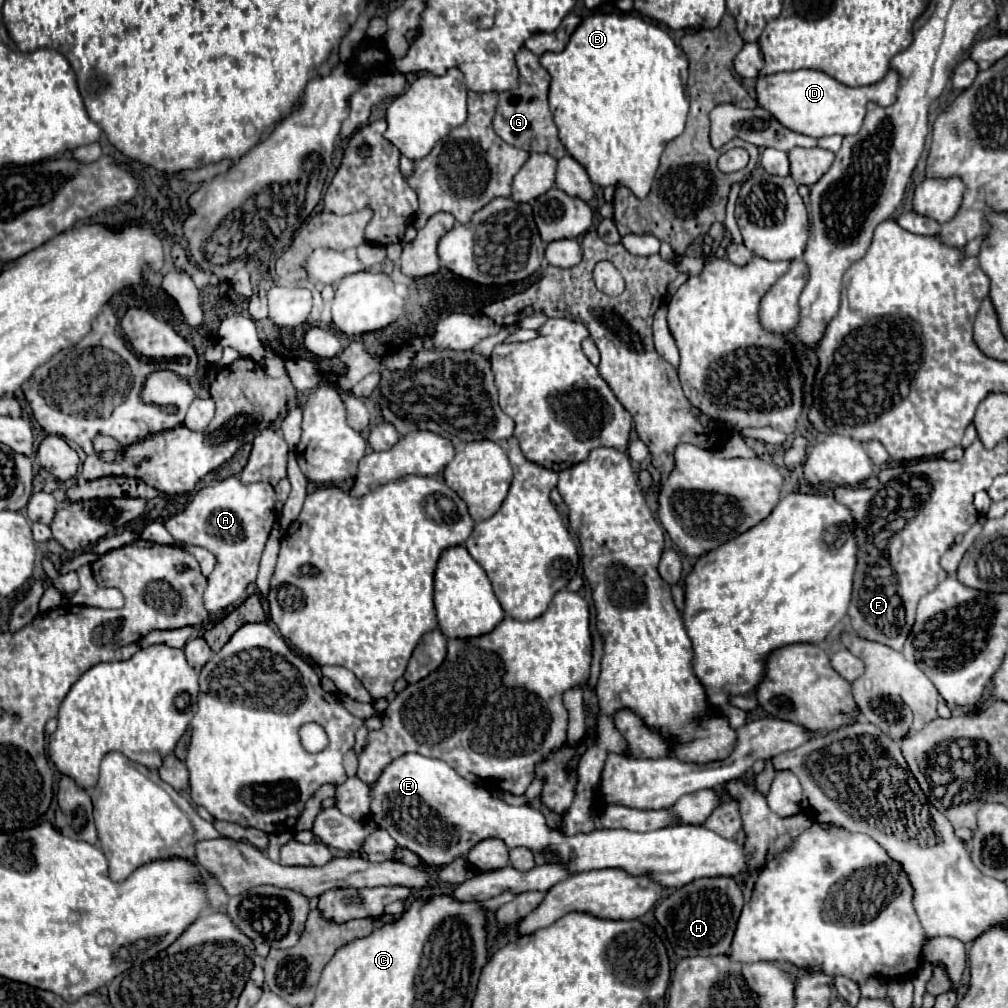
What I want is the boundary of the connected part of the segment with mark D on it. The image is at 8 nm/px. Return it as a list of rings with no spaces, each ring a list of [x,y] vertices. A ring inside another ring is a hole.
[[[819,70],[779,72],[771,74],[769,78],[759,78],[755,90],[759,104],[765,106],[789,130],[811,138],[823,138],[831,134],[845,136],[845,134],[857,134],[861,130],[869,102],[875,102],[877,106],[885,108],[897,100],[899,72],[889,70],[881,82],[861,88],[845,86]]]

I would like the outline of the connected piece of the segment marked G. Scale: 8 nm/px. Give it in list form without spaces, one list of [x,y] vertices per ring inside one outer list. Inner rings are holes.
[[[527,48],[519,50],[517,68],[519,68],[519,88],[499,94],[499,104],[497,104],[497,114],[493,118],[493,128],[511,146],[523,148],[527,152],[547,152],[559,160],[567,154],[567,150],[557,138],[557,126],[553,122],[553,112],[549,108],[551,76],[541,66],[539,56],[535,56]]]

